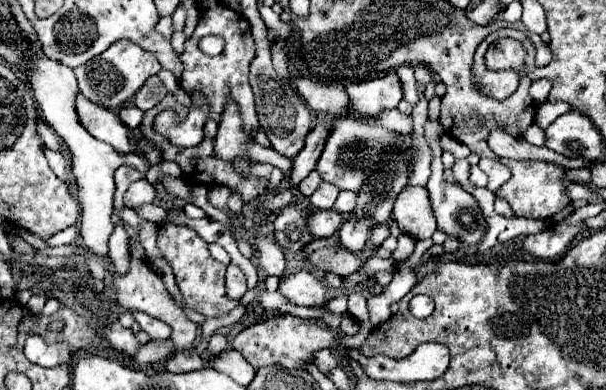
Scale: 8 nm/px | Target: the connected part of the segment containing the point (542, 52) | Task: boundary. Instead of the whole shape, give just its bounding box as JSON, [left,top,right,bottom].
[529,33,551,65]

